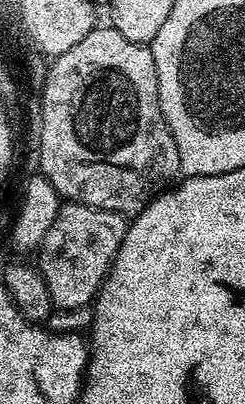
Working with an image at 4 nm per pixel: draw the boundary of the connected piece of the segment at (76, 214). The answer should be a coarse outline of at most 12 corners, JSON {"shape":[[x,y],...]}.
{"shape":[[65,203],[38,249],[57,309],[95,301],[128,233]]}

